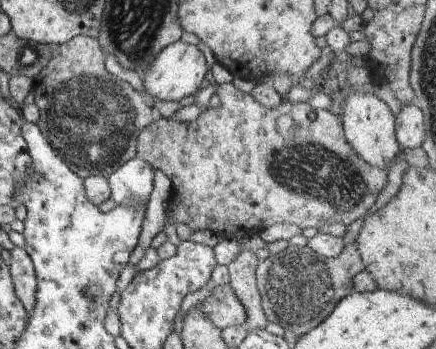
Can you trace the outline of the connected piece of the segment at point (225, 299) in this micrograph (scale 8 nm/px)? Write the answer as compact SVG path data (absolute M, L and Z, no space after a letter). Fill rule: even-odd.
M229 285L216 286L215 291L198 305L220 330L243 325L247 314L236 293Z

